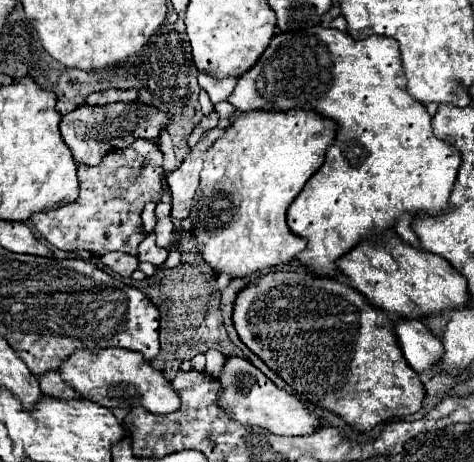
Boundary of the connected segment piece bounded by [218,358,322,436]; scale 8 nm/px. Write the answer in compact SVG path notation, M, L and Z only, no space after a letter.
M228 358L222 374L218 376L222 382L222 390L218 392L218 406L230 414L230 418L238 420L240 424L260 426L272 434L280 436L302 436L312 434L322 426L322 420L316 412L308 410L300 398L288 394L286 390L278 388L268 376L264 376L256 366L242 358Z

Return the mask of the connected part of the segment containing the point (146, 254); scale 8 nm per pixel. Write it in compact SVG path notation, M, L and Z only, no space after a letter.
M148 234L148 236L142 240L142 244L140 244L140 248L138 248L138 258L140 258L140 262L150 262L150 264L154 264L154 266L160 266L160 264L166 262L168 250L156 246L154 240L156 240L154 234Z

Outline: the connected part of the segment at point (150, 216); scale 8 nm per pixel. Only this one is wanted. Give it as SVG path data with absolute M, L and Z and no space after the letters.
M148 202L146 208L144 208L144 212L142 212L142 220L144 220L144 230L146 232L152 232L154 224L156 224L156 218L154 218L155 206L154 202Z

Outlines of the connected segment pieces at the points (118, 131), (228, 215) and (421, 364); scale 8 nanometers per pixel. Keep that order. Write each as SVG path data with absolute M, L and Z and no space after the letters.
M114 102L106 106L80 106L72 110L70 114L62 116L60 120L60 132L68 148L72 150L74 162L86 164L86 166L98 166L98 162L104 158L104 154L112 150L122 150L130 146L138 138L146 138L160 144L160 132L168 126L170 118L168 114L162 114L156 108L150 108L150 104L144 102Z
M292 108L286 112L242 112L236 122L224 130L224 134L204 154L200 186L190 212L196 248L214 272L222 270L232 278L252 276L262 268L290 262L306 248L304 238L290 232L286 224L286 210L310 180L310 176L324 164L326 148L334 142L336 130L336 122L304 108Z
M398 320L398 342L408 364L418 372L430 372L442 358L442 342L420 320Z

